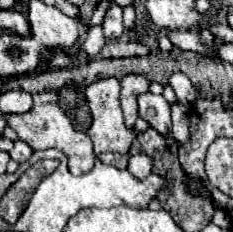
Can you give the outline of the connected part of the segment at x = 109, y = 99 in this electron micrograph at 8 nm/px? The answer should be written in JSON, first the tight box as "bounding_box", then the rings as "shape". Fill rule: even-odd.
{"bounding_box":[85,79,137,155],"shape":[[[99,79],[87,87],[85,97],[93,115],[93,123],[87,133],[93,135],[95,155],[101,155],[103,151],[129,153],[137,133],[125,125],[119,105],[119,81]]]}

